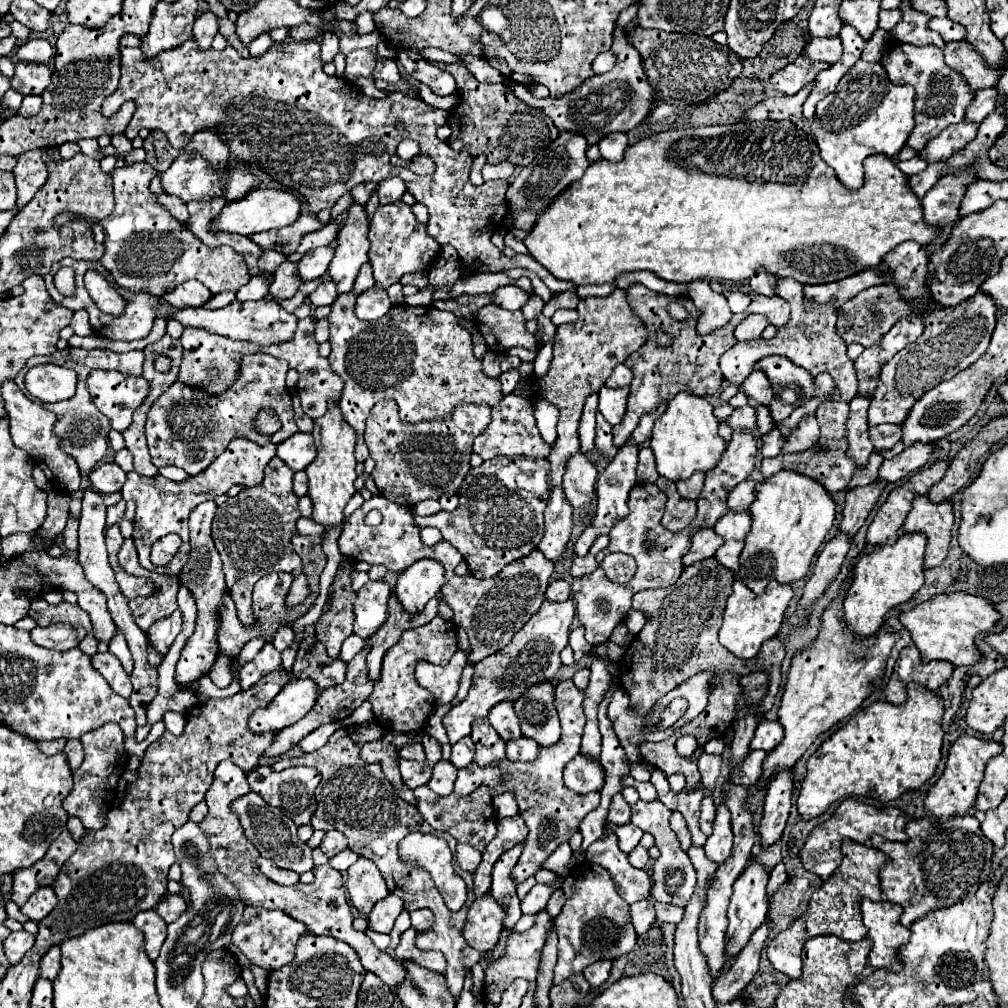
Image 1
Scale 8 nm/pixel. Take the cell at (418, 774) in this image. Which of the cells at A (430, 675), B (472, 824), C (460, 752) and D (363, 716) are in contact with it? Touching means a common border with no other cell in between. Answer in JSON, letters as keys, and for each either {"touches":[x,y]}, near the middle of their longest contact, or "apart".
{"A":"apart","B":{"touches":[420,785]},"C":"apart","D":"apart"}

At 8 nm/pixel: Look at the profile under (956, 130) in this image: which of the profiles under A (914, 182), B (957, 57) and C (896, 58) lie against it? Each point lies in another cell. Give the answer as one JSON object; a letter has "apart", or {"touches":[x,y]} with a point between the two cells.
{"A":{"touches":[937,161]},"B":"apart","C":{"touches":[939,133]}}

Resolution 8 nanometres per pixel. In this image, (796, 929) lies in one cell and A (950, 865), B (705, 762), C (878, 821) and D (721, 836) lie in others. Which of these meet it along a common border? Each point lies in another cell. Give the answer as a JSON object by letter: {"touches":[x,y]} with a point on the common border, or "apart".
{"A":{"touches":[881,866]},"B":"apart","C":{"touches":[842,853]},"D":"apart"}

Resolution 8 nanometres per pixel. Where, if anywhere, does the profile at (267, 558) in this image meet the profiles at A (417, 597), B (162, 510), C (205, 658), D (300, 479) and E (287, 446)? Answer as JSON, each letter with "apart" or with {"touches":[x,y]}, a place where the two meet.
{"A":"apart","B":{"touches":[264,474]},"C":{"touches":[218,551]},"D":{"touches":[292,486]},"E":{"touches":[285,464]}}

